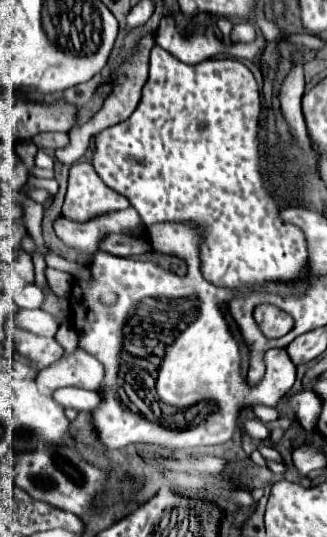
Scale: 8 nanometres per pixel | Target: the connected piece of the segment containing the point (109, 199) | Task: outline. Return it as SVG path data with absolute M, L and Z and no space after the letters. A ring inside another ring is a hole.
M75 162L69 170L69 188L67 188L67 196L65 196L65 204L63 204L63 216L67 216L69 220L75 222L87 222L87 220L119 220L119 222L127 222L127 228L141 228L141 218L135 212L135 208L129 208L129 200L121 194L117 194L115 190L109 190L109 186L105 186L105 182L99 178L99 174L95 172L91 162Z

